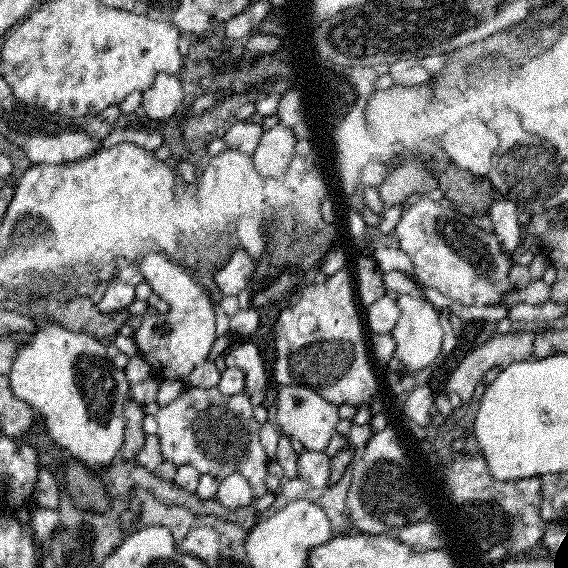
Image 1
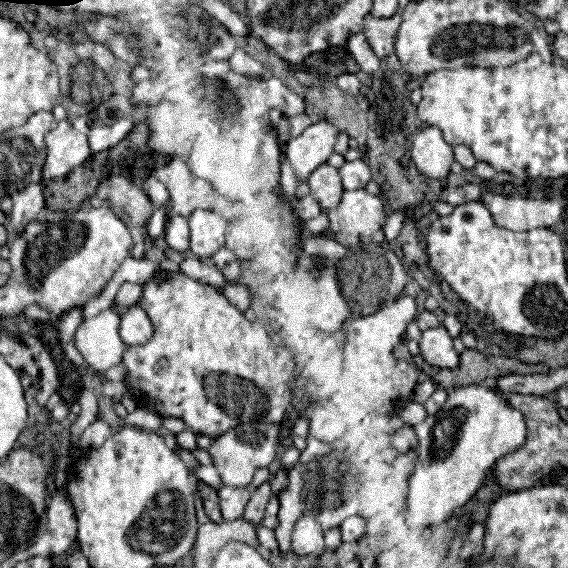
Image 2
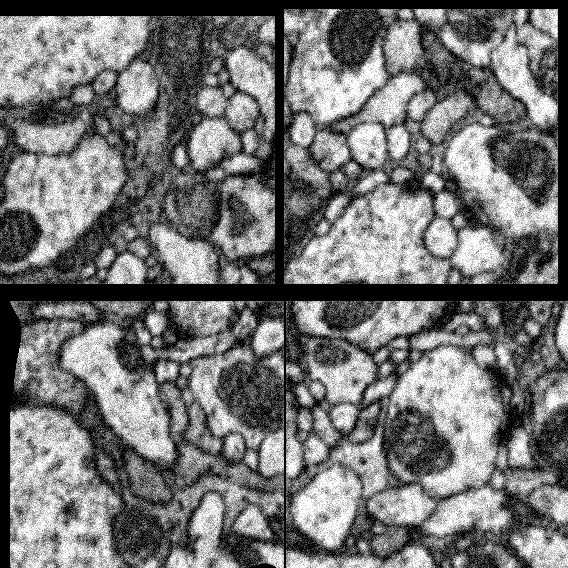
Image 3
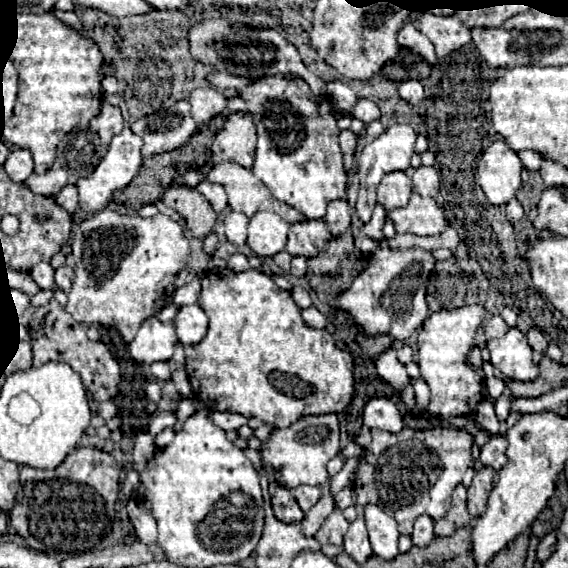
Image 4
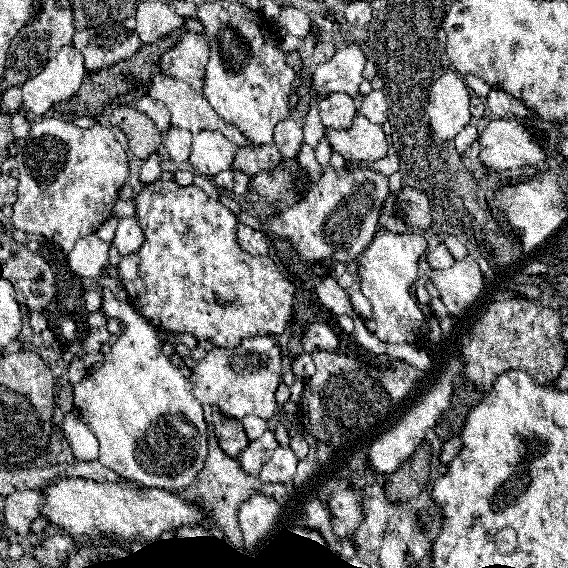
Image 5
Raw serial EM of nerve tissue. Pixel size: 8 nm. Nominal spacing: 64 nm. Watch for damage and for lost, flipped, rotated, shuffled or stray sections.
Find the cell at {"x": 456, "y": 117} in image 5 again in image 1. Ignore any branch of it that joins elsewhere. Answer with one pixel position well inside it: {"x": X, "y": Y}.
{"x": 162, "y": 102}

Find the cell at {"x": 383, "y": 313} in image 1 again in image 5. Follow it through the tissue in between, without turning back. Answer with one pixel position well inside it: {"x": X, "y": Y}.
{"x": 128, "y": 239}

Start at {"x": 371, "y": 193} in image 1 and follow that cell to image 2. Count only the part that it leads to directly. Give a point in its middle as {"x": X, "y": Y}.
{"x": 155, "y": 228}

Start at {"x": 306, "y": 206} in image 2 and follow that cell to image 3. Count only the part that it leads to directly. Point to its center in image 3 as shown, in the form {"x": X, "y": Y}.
{"x": 249, "y": 139}

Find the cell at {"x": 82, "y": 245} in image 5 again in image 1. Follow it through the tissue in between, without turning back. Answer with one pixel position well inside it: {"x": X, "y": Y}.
{"x": 419, "y": 338}

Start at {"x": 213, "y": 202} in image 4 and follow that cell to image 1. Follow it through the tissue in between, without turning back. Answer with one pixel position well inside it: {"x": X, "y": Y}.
{"x": 377, "y": 172}

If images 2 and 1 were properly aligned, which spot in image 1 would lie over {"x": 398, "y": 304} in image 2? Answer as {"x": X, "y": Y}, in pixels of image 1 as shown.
{"x": 165, "y": 260}

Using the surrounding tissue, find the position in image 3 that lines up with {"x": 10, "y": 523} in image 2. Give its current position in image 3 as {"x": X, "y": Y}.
{"x": 566, "y": 447}

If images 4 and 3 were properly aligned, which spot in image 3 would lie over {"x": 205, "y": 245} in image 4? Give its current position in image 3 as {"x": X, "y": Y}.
{"x": 431, "y": 157}

